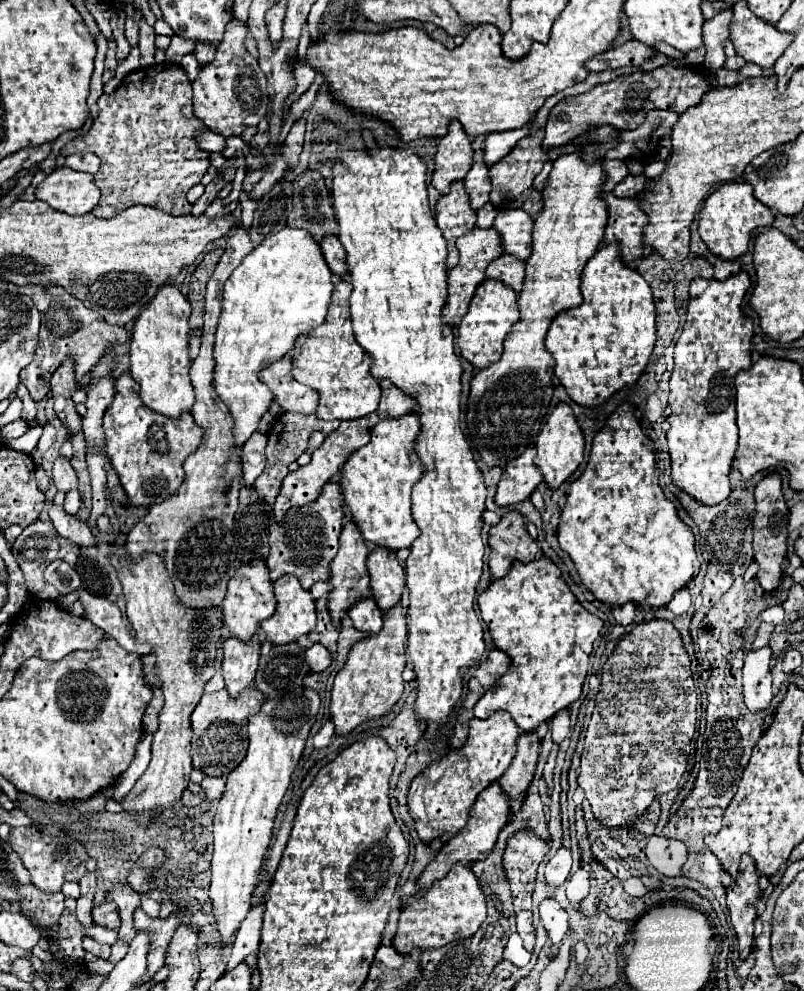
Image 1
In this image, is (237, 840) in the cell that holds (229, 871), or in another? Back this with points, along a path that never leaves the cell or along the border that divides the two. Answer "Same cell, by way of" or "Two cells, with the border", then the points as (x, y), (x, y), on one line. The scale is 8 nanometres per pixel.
Same cell, by way of (235, 856)

